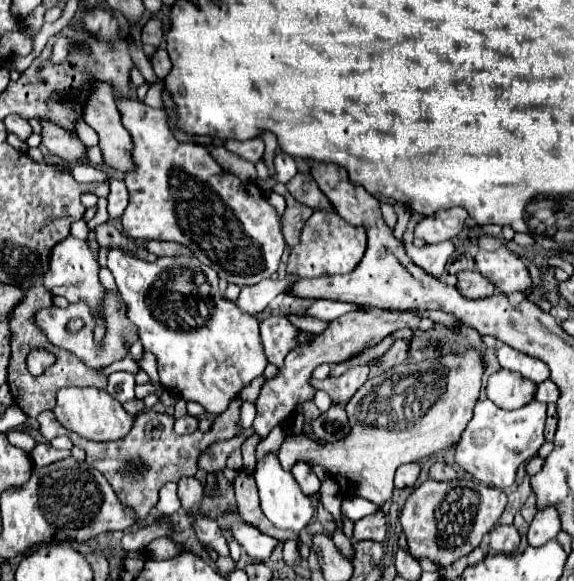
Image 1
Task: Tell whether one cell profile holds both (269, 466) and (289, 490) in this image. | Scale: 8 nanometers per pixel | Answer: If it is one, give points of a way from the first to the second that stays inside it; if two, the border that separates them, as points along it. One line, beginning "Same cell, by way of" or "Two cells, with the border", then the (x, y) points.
Same cell, by way of (275, 481)

